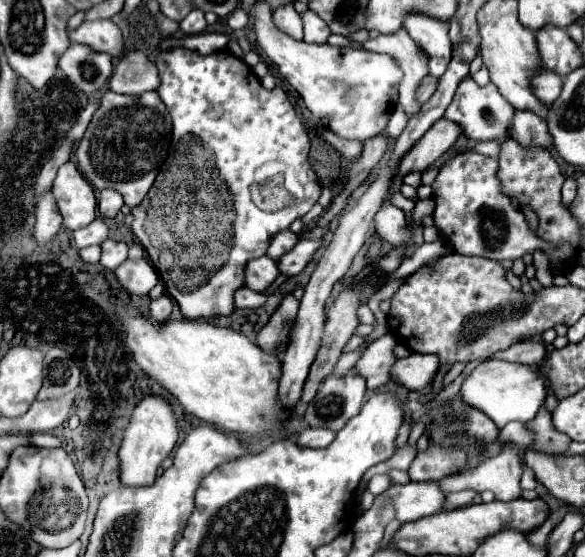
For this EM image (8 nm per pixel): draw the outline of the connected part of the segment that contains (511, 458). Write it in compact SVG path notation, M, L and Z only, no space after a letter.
M509 447L503 449L501 455L483 461L473 471L467 471L463 475L445 477L439 481L443 491L461 491L461 489L475 489L477 493L493 491L497 501L513 501L521 497L521 461L517 453Z

